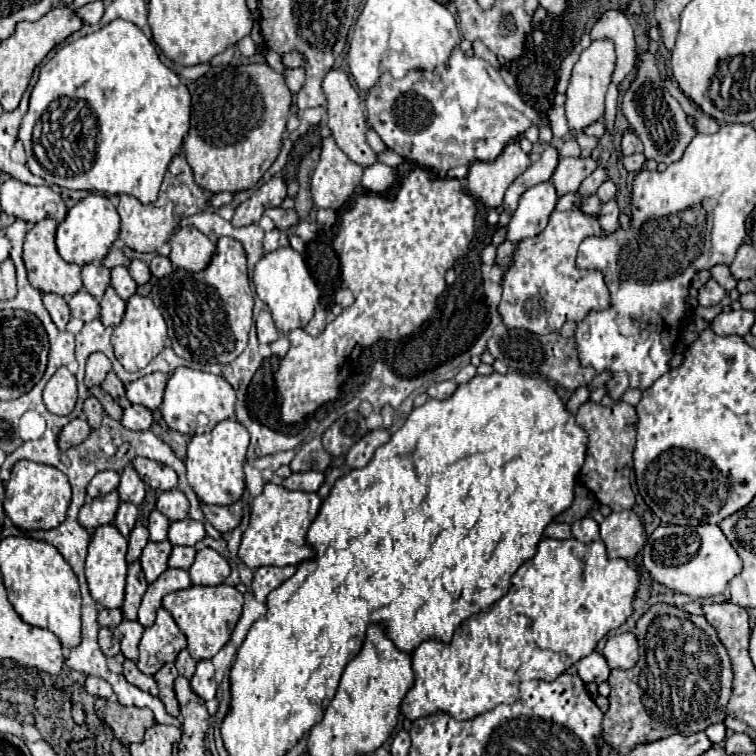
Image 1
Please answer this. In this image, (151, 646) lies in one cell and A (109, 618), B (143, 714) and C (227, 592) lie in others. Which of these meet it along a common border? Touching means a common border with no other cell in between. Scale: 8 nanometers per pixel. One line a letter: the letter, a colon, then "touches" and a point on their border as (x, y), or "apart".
A: apart
B: apart
C: touches (177, 625)

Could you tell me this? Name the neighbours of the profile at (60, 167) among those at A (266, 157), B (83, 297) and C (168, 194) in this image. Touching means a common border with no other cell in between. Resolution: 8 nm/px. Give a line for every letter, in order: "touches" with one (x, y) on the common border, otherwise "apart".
A: touches (189, 118)
B: apart
C: touches (159, 188)

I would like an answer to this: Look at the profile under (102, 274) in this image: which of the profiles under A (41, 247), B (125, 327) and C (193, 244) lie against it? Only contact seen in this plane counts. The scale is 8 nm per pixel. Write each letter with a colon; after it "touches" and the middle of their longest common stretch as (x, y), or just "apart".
A: touches (81, 278)
B: apart
C: apart

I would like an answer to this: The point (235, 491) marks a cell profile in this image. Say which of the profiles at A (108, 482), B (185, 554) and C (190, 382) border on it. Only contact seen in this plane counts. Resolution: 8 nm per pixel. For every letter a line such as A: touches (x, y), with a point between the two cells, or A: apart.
A: apart
B: apart
C: touches (214, 427)

